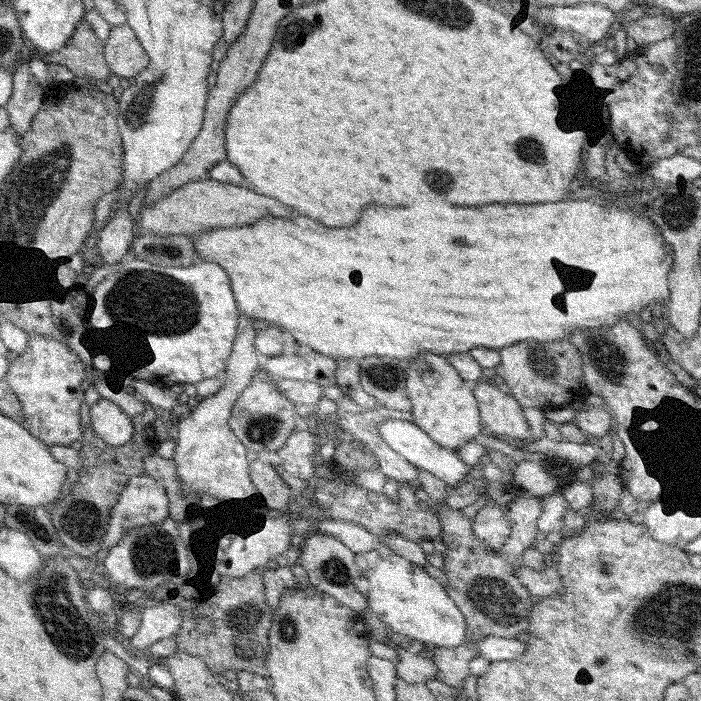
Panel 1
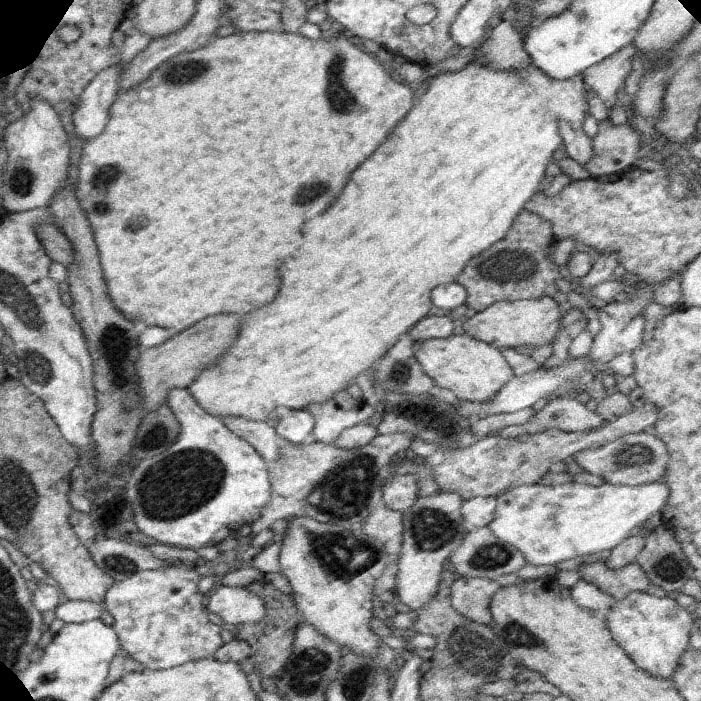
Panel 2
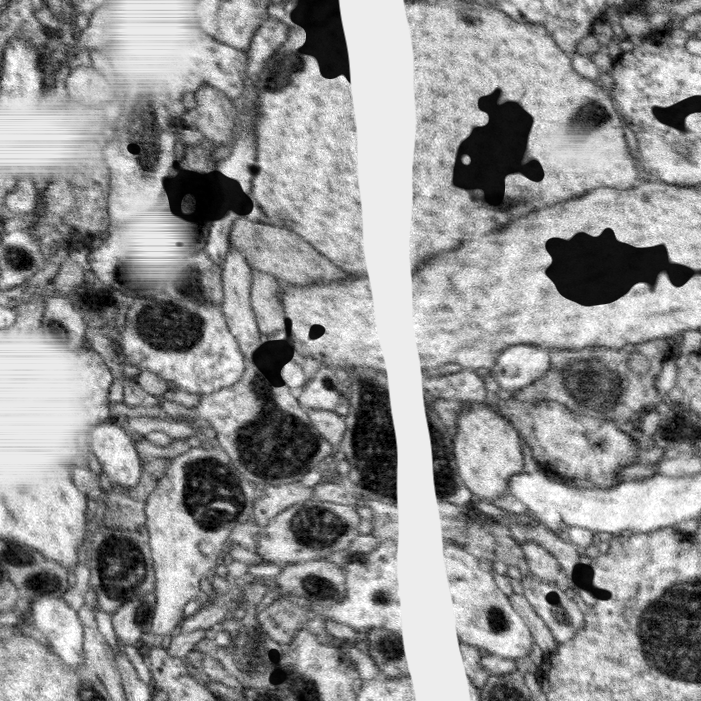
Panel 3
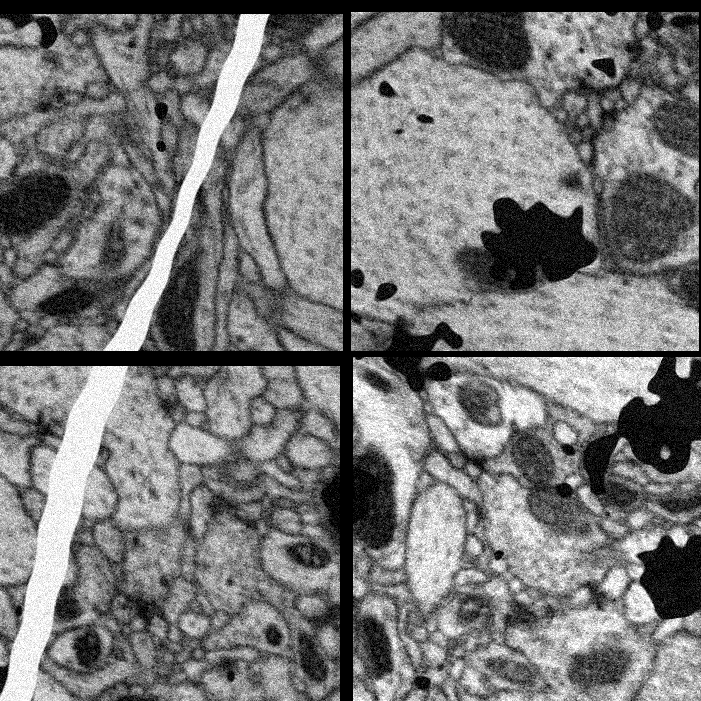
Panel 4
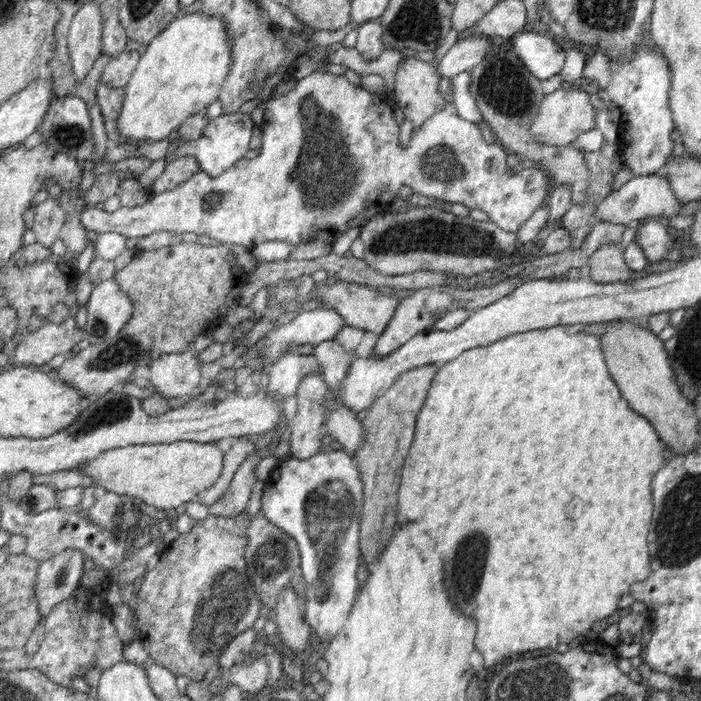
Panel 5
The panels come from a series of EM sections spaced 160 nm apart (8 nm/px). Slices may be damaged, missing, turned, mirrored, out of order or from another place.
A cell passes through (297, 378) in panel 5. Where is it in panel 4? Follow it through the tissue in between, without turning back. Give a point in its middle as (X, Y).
(306, 451)

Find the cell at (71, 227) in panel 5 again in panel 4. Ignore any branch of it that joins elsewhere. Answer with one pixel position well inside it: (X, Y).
(91, 686)

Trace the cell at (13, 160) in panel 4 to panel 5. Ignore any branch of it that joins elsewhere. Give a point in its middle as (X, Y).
(541, 56)

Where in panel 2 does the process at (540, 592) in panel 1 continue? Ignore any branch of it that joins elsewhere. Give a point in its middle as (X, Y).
(492, 466)

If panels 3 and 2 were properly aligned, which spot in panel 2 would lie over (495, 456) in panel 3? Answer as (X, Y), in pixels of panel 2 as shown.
(493, 378)

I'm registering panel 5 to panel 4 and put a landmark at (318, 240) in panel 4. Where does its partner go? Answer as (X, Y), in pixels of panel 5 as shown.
(495, 380)

